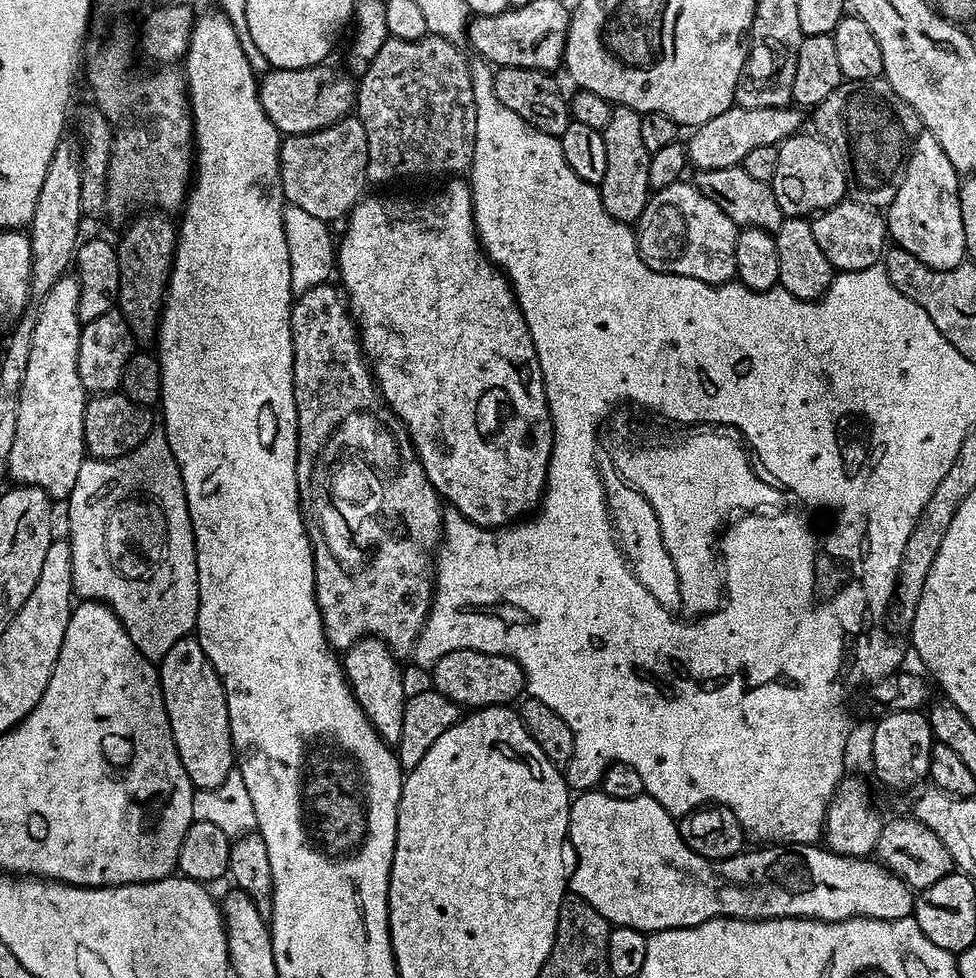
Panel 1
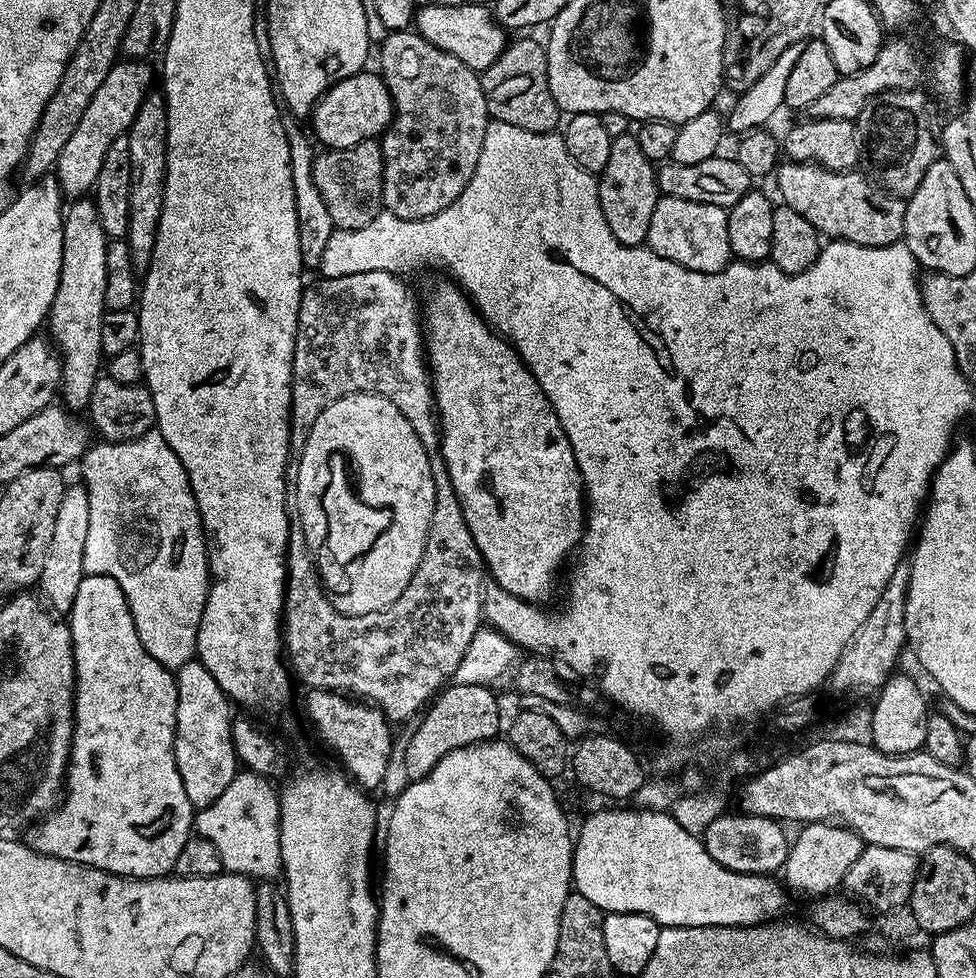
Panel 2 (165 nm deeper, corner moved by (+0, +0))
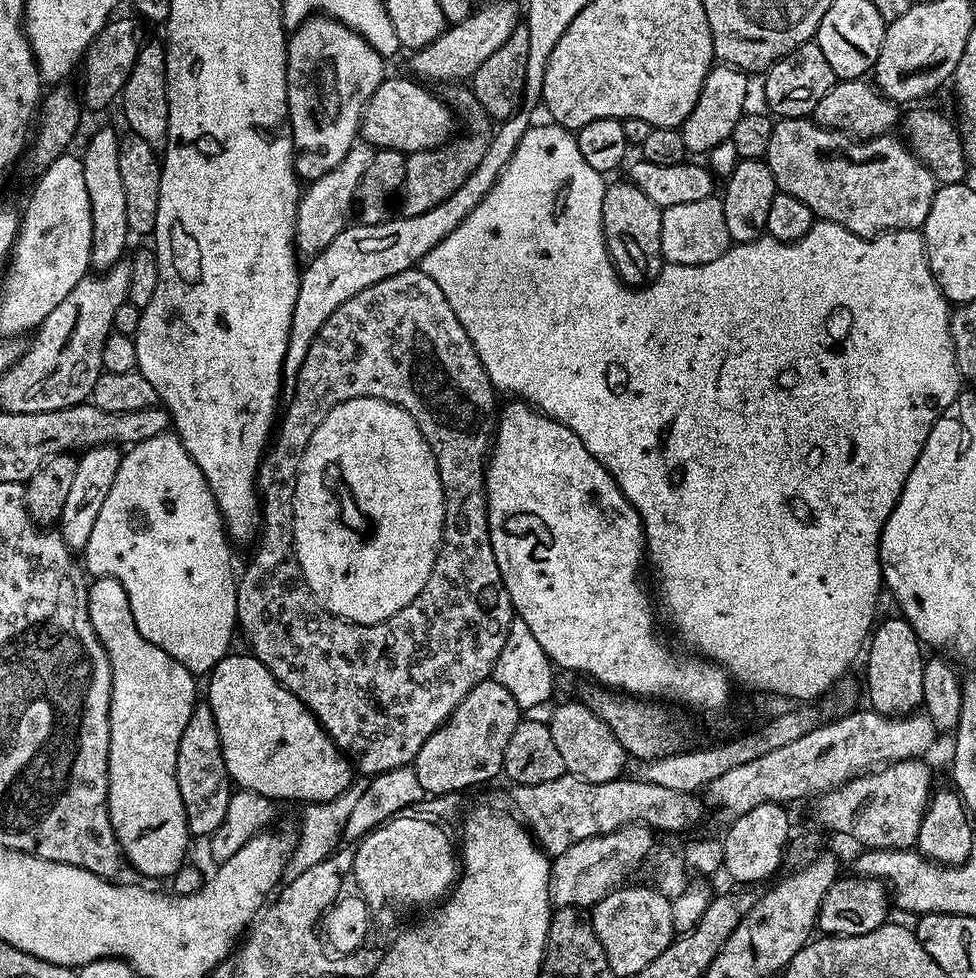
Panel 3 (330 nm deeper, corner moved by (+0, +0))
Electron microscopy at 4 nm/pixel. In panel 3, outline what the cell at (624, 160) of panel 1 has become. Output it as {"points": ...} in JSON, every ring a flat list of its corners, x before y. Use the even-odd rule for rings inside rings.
{"points":[[621,178,617,184,609,183,604,190,604,196,600,199,600,217,604,227,604,245,608,248,608,256,612,259,617,274,625,284,629,286,643,286,649,280,655,278,664,267,666,261,662,254,662,210,638,186,634,186,631,180]]}

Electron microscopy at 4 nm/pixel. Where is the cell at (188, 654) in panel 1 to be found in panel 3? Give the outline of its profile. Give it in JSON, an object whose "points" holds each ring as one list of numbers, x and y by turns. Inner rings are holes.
{"points":[[206,702,197,703,196,708,190,714,190,722,186,722,186,730,182,730,182,742,178,742,176,777,178,778,178,790,182,794,182,802,186,810,186,822,188,823,189,833,193,837,210,837,212,833,222,826,223,819,226,818,227,806,234,793,234,788,228,778,226,762,222,758,218,726,214,722,214,714]]}

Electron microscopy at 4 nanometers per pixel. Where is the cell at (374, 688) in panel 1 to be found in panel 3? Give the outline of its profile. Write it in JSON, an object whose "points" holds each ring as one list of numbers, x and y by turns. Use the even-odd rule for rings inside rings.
{"points":[[251,654,223,656,213,666,208,680,206,703,214,714,222,758,226,762,229,781,237,789,252,791,273,802,280,800,325,801,337,798,351,786,354,768,347,756,337,748,318,722,318,718,290,690,286,690]]}

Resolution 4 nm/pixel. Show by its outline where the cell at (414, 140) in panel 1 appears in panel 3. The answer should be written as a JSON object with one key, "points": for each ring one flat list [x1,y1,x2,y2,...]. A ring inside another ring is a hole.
{"points":[[464,86,457,88,460,89,456,92,455,111,458,113,459,119,461,116,472,129,465,136,458,137,459,135,457,135,438,148,429,148,427,152,407,153,406,176,398,193,399,211,403,215,426,214,426,210,430,210,434,206,438,206,438,202,450,198,450,194,454,194,454,190,458,190,458,186,462,186,462,182,466,182,466,178,470,178,474,166,478,166,478,162,482,162,482,154,486,154,486,146,490,139,488,128,490,117,484,107,476,101,476,95,472,91]]}

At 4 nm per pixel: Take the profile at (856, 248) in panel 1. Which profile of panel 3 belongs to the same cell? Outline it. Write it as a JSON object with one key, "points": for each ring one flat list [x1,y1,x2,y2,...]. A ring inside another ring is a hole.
{"points":[[811,118,777,119,774,123,774,134,770,134,770,150,766,163,774,174,777,189,786,194,794,194,798,202,806,202,813,217,829,220,856,236,869,238,878,236,881,232,897,232,899,228,923,229,926,214,930,214,930,206,938,187,932,171,914,155,899,135,885,134,874,136,871,140,861,140,847,132,823,128]]}

